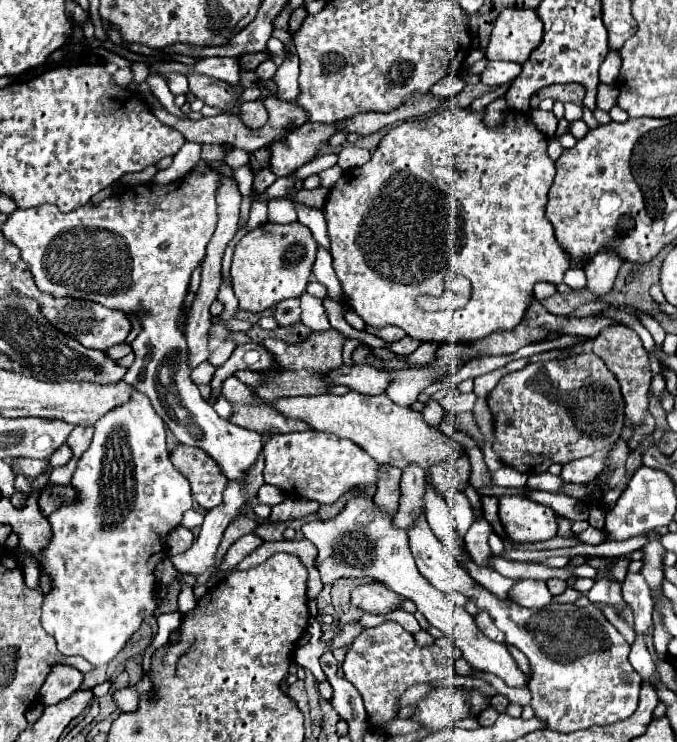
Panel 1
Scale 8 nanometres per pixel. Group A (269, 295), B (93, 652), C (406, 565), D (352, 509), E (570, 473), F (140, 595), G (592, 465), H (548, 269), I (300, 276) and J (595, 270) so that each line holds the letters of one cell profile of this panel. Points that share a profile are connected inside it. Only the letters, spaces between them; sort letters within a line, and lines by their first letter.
A I
B F
C D
E G
H
J

